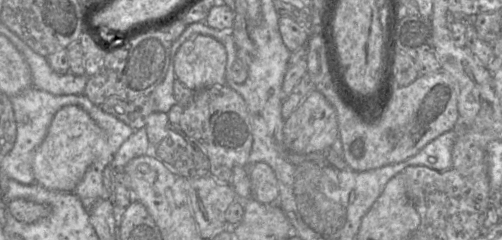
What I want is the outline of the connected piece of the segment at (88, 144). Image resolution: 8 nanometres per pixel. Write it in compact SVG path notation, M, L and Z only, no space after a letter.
M67 105L54 115L43 142L34 151L32 170L35 183L44 188L73 192L103 141L103 132L90 115L76 105Z

